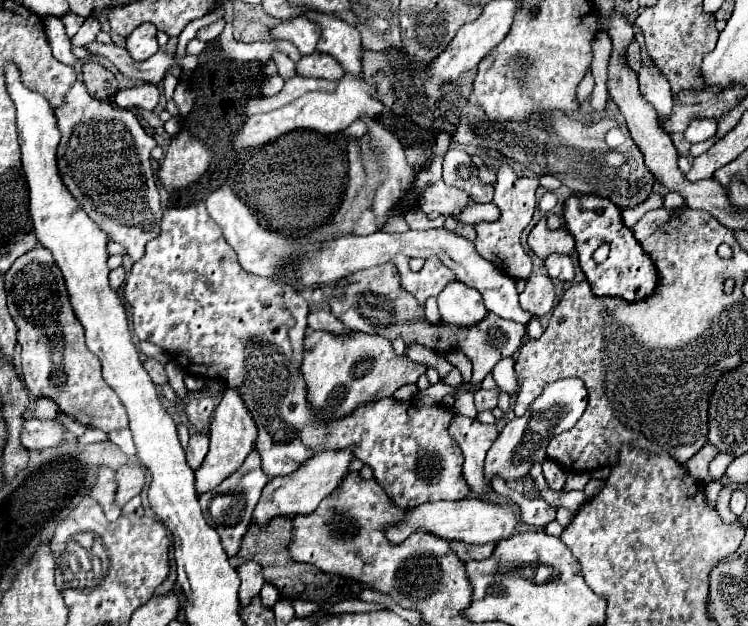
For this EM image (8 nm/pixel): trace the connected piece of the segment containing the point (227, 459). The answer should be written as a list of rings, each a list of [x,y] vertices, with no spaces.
[[[226,390],[220,404],[214,410],[212,424],[210,424],[210,450],[204,458],[204,464],[196,470],[196,494],[210,492],[216,488],[230,472],[236,472],[238,466],[246,460],[250,450],[254,448],[254,440],[258,436],[258,428],[252,420],[252,416],[246,412],[246,406],[242,404],[242,398],[234,390]]]

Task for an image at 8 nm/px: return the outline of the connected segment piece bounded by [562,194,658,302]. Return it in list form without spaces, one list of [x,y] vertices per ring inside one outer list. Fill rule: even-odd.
[[[572,194],[564,200],[564,228],[576,242],[576,252],[580,258],[580,268],[586,276],[586,280],[592,286],[592,292],[596,296],[620,296],[624,300],[642,300],[654,292],[658,284],[658,274],[654,270],[654,264],[646,252],[642,252],[642,246],[634,238],[632,230],[624,226],[622,210],[608,198],[596,196],[596,194]],[[602,244],[610,244],[608,260],[598,264],[592,258],[592,252]]]

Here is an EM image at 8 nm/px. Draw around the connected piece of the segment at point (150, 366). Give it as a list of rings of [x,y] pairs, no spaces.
[[[148,358],[148,360],[144,362],[144,368],[146,368],[146,372],[150,374],[150,378],[154,380],[154,384],[168,384],[168,376],[166,376],[164,366],[162,366],[160,362],[156,362],[154,358]]]

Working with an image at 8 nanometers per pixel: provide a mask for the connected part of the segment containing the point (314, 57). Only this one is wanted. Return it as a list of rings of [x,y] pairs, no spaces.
[[[314,52],[310,56],[302,56],[296,64],[296,72],[300,76],[308,76],[308,78],[326,78],[326,80],[340,80],[344,76],[342,66],[336,64],[336,60],[332,56]]]

